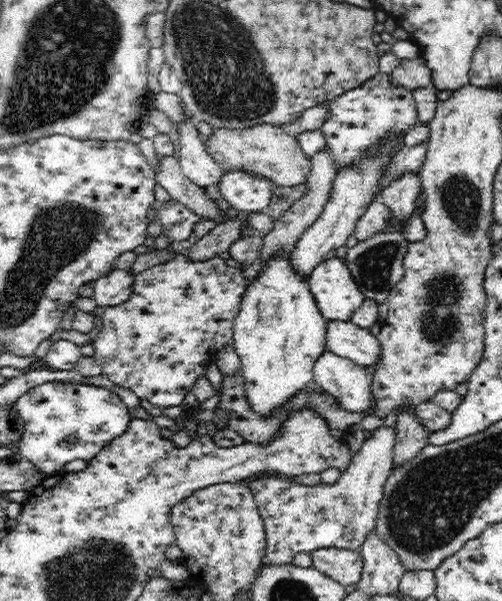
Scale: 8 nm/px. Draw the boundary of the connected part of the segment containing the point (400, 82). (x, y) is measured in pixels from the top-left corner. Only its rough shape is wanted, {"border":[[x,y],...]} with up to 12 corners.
{"border":[[419,56],[402,60],[389,73],[392,85],[411,92],[432,87]]}

